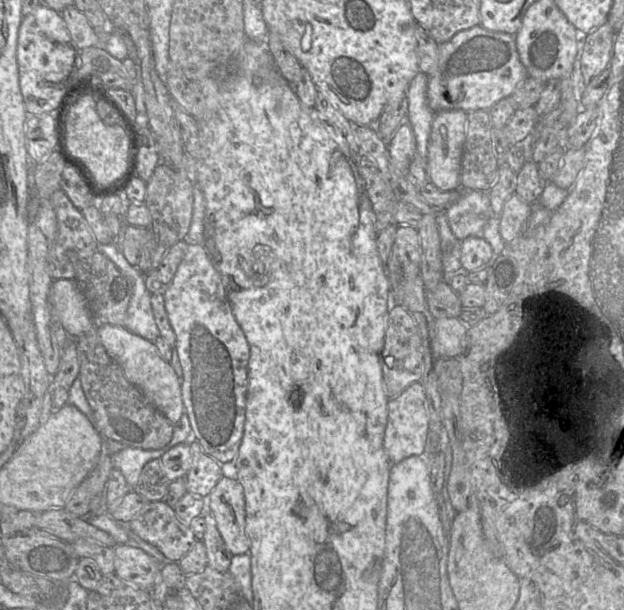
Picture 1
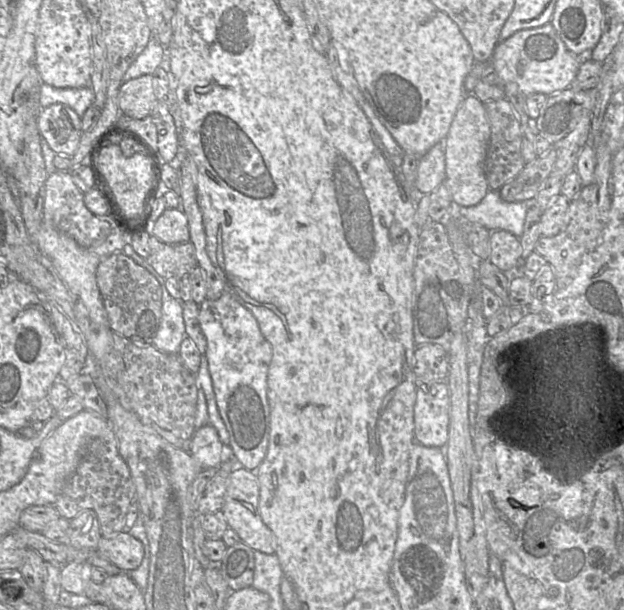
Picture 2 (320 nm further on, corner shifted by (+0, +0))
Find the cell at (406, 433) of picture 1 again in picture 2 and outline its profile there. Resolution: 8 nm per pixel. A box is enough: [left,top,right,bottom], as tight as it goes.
[413,381,450,449]

